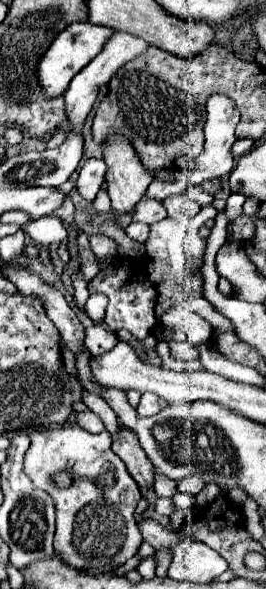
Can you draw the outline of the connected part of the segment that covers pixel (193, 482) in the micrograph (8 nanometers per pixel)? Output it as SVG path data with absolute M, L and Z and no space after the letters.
M187 477L179 483L179 491L189 493L191 497L197 497L201 493L201 489L205 487L205 481L201 477Z

